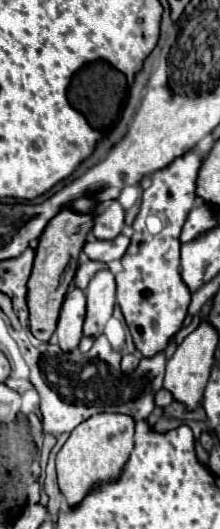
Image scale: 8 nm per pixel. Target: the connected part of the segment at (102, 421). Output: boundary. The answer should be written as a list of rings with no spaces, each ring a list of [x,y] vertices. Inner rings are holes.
[[[98,413],[82,421],[56,455],[58,485],[68,505],[78,505],[98,481],[118,479],[134,449],[134,421],[124,413]]]

